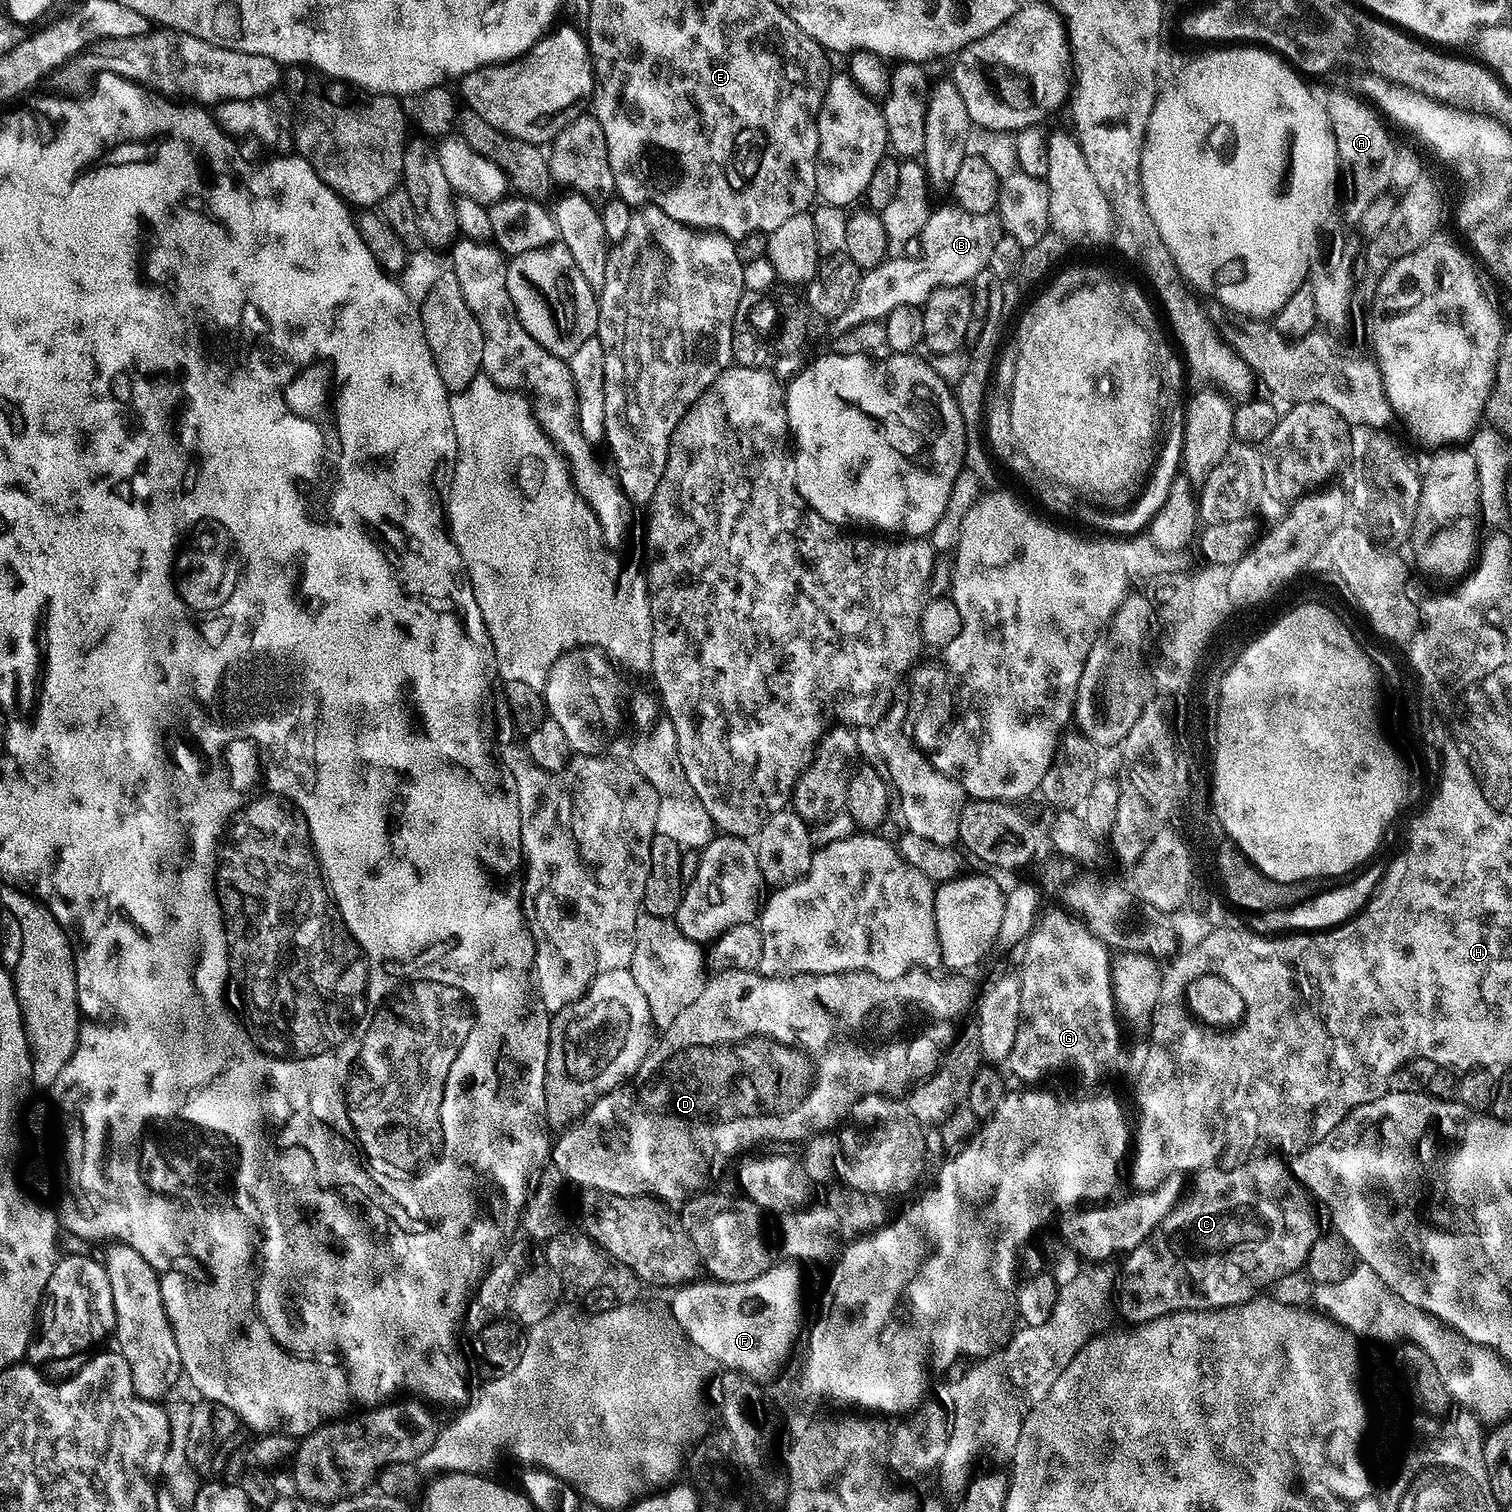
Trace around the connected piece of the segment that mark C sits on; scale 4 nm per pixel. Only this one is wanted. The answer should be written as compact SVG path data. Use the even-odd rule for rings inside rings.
M1283 1159L1280 1160L1260 1160L1257 1164L1246 1165L1244 1169L1240 1169L1240 1166L1232 1166L1225 1170L1223 1167L1213 1166L1211 1168L1202 1168L1195 1173L1193 1180L1196 1181L1192 1184L1193 1192L1190 1194L1188 1192L1176 1204L1175 1208L1168 1213L1147 1240L1144 1240L1136 1249L1123 1257L1124 1273L1118 1276L1118 1296L1120 1292L1120 1312L1129 1320L1127 1322L1129 1325L1145 1324L1147 1320L1156 1320L1160 1316L1168 1316L1172 1312L1198 1312L1218 1308L1235 1308L1248 1300L1257 1299L1263 1293L1260 1292L1263 1288L1264 1291L1271 1289L1272 1285L1276 1284L1280 1278L1286 1278L1286 1274L1301 1271L1307 1265L1310 1250L1322 1235L1320 1220L1316 1217L1317 1205L1314 1203L1308 1189L1293 1176L1291 1167Z

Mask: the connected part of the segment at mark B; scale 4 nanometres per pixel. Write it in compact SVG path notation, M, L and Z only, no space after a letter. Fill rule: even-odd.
M955 206L940 208L936 213L929 215L924 223L924 229L920 231L918 245L920 244L920 256L912 257L912 254L885 258L878 266L867 269L861 275L858 282L858 290L850 302L850 306L840 315L838 321L841 329L853 328L858 324L864 324L867 320L883 321L898 306L923 306L930 298L935 288L954 286L955 284L967 285L979 272L988 267L990 250L994 243L992 236L991 215L975 216L966 210Z

